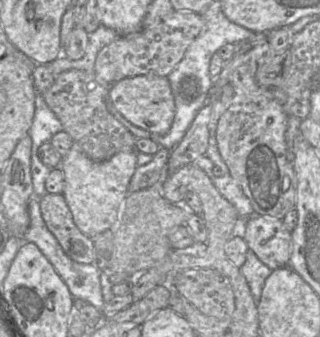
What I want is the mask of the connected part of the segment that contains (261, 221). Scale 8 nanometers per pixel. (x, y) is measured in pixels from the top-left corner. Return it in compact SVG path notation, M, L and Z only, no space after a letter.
M253 215L246 218L244 239L258 259L271 270L288 266L292 235L282 219Z

